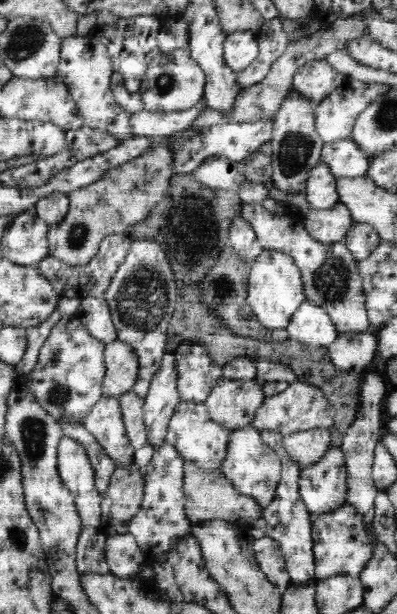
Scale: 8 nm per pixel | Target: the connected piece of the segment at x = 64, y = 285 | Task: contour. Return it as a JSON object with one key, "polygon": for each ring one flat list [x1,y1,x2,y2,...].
{"polygon":[[123,233,108,235,99,244,97,253,93,258,83,265,69,265,52,255,39,262,37,268,39,268,42,276,49,279,59,296,57,307,62,317,69,319,75,315,77,310,79,310,80,299,103,298,111,278,124,262,128,250,127,246,130,243,129,239,130,236]]}

